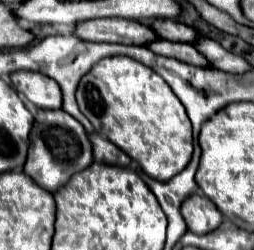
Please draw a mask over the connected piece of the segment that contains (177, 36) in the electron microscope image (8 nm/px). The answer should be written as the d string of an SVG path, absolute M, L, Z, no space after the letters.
M153 19L149 23L149 27L161 37L161 39L169 39L169 41L181 41L181 43L193 43L197 39L197 31L183 25L183 23L175 23L171 19Z

